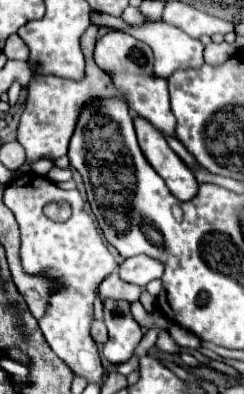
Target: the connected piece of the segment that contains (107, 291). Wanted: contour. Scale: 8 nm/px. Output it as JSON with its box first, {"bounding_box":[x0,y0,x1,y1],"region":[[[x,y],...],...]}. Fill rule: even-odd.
{"bounding_box":[99,270,141,302],"region":[[[115,270],[113,274],[109,274],[101,286],[99,286],[99,292],[101,292],[101,298],[121,298],[121,300],[127,300],[127,302],[133,302],[139,298],[141,294],[141,288],[135,286],[135,284],[129,284],[129,282],[123,282],[119,278],[119,272]]]}

